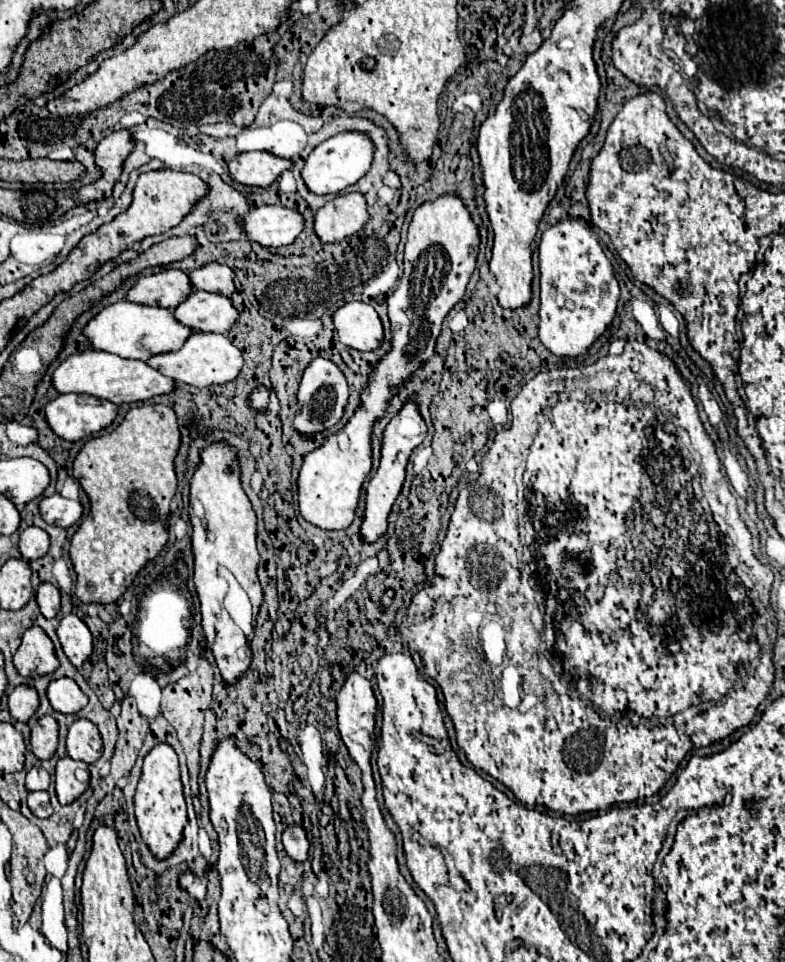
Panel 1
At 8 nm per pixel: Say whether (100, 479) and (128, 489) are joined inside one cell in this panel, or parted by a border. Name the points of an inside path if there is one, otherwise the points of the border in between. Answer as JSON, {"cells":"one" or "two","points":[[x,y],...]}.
{"cells":"one","points":[[101,474]]}

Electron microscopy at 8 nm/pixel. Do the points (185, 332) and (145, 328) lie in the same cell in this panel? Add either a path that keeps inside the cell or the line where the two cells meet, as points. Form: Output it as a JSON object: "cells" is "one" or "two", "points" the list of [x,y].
{"cells":"one","points":[[165,329]]}

